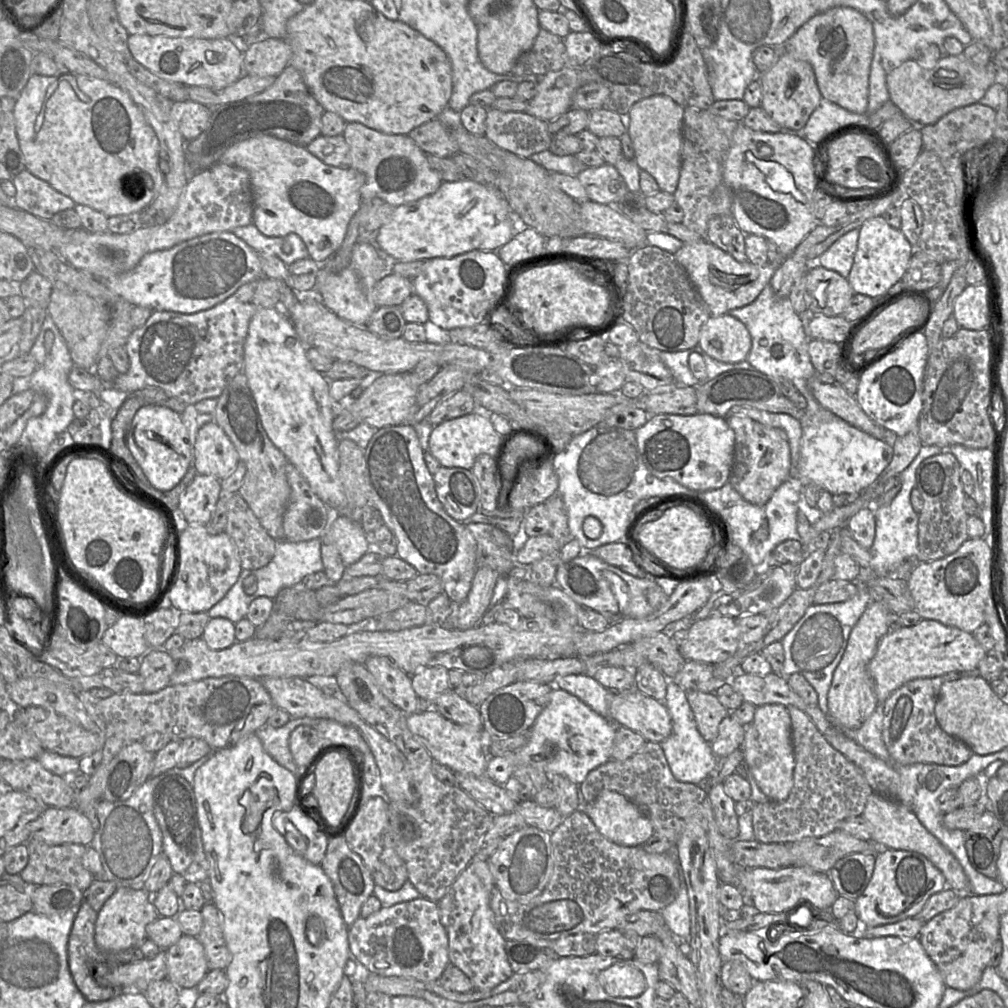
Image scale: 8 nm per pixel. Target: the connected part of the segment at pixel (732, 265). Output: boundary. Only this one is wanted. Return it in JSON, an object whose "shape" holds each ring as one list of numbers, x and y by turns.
{"shape":[[703,239,684,245,673,254,677,262,685,269,697,292,709,308,711,316,717,317,732,309,752,303,762,290,770,284,777,268,770,265,755,265,749,260,738,262,708,240]]}

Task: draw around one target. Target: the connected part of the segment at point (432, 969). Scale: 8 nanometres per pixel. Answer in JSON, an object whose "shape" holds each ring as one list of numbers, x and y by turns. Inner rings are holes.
{"shape":[[420,897,381,909,367,918,359,917,348,927,351,957,369,972,386,977,402,977,420,982,436,982,449,964,448,936,440,921,438,903]]}

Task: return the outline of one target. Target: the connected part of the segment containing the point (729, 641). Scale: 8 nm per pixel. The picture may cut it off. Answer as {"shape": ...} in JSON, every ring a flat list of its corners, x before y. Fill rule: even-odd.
{"shape":[[709,617,688,628,686,640,679,645,685,660,717,664,733,656,739,647,739,629,735,618]]}

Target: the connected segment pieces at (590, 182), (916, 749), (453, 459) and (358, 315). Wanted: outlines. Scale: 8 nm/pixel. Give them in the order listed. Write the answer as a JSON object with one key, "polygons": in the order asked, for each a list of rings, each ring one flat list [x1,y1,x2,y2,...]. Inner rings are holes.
{"polygons":[[[611,164,587,167,577,175,577,179,584,187,588,199,597,203,614,203,628,192,624,179]],[[978,668,965,673,949,673,908,681,881,703,884,714,882,739,887,751,897,763,960,766,973,755,965,743,941,729,935,715,935,705,942,684,962,676,979,676]],[[474,411,435,425,429,436,427,450,442,467,471,470,478,456,487,454,493,457,495,455,501,437,486,412]],[[359,243,353,248,349,265,342,271,331,273,320,267,311,290,318,292,323,304,337,316,355,325,365,326,378,308,375,302,375,287,382,278,392,273,395,262,379,247,369,243]]]}

